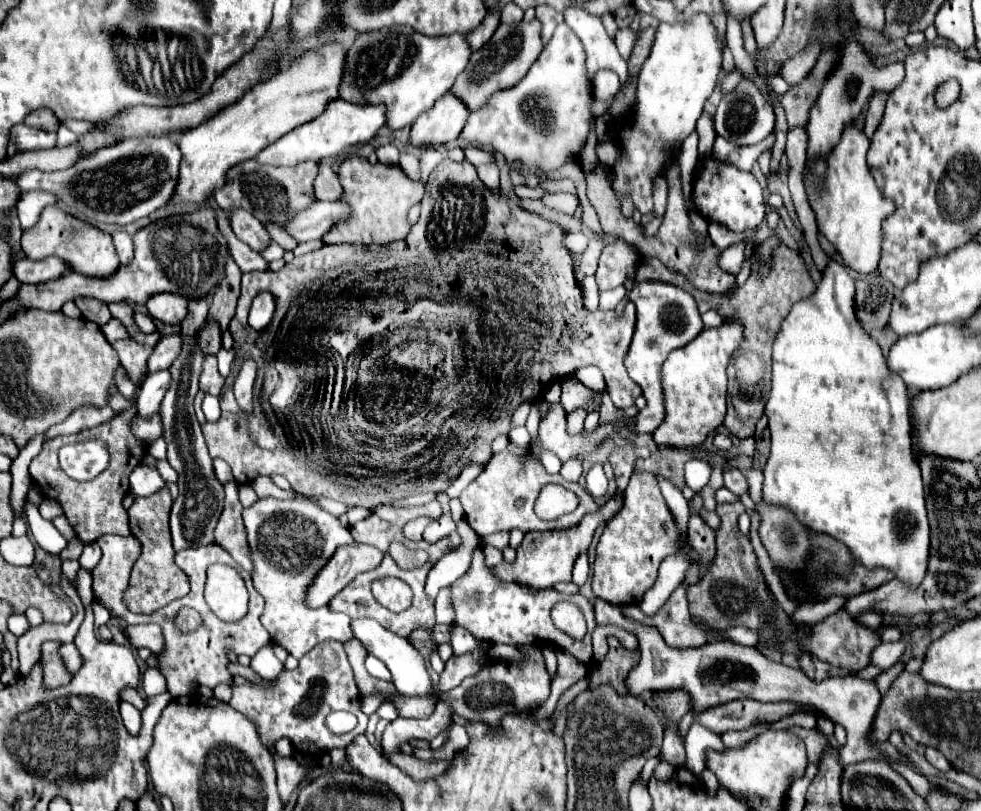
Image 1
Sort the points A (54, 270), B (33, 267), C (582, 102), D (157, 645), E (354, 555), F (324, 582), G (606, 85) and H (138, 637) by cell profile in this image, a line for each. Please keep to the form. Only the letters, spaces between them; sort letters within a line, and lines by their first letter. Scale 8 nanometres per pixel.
A B
C
D H
E F
G

